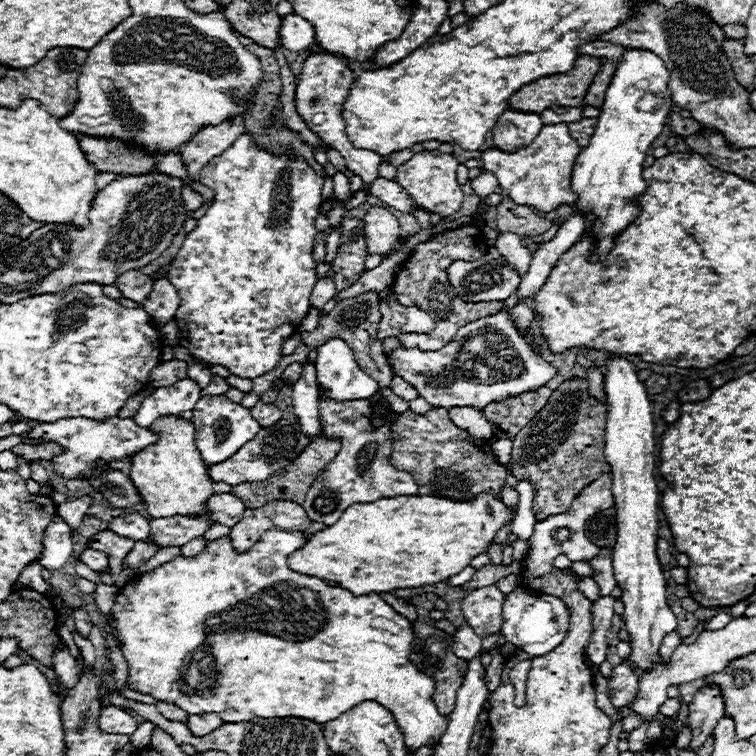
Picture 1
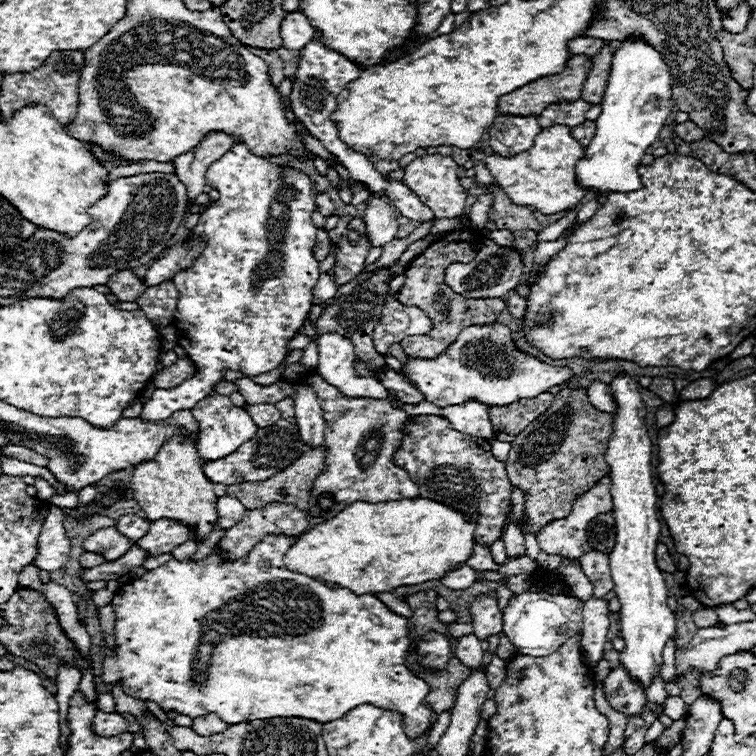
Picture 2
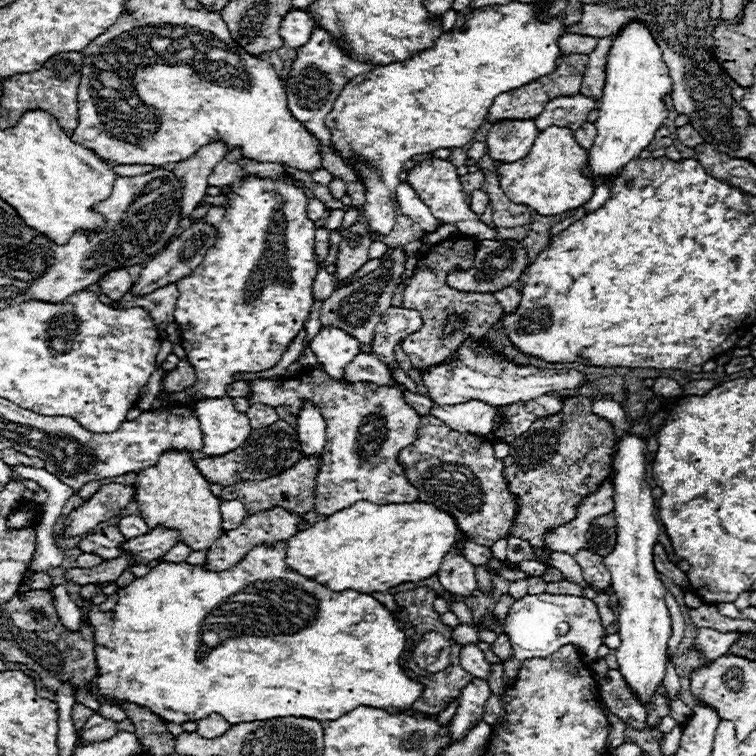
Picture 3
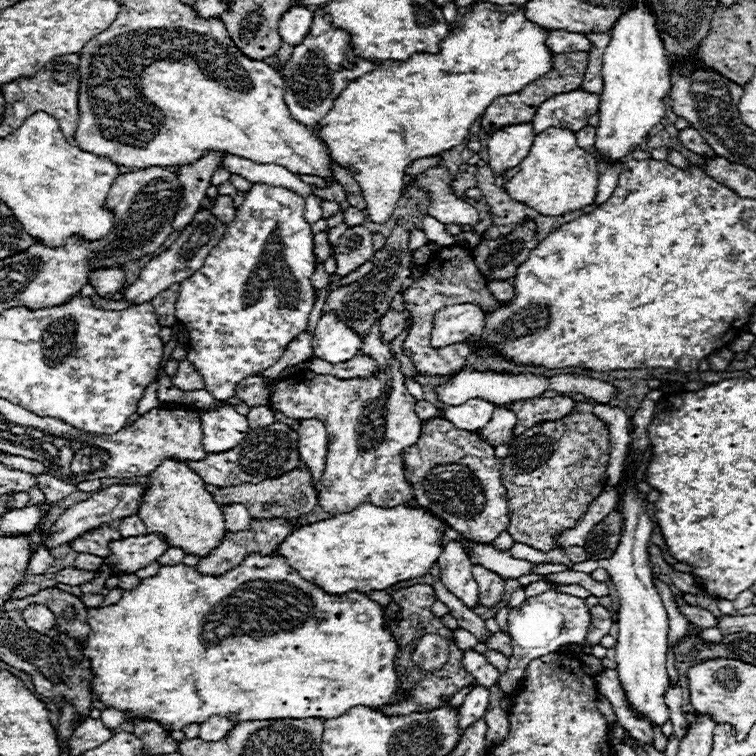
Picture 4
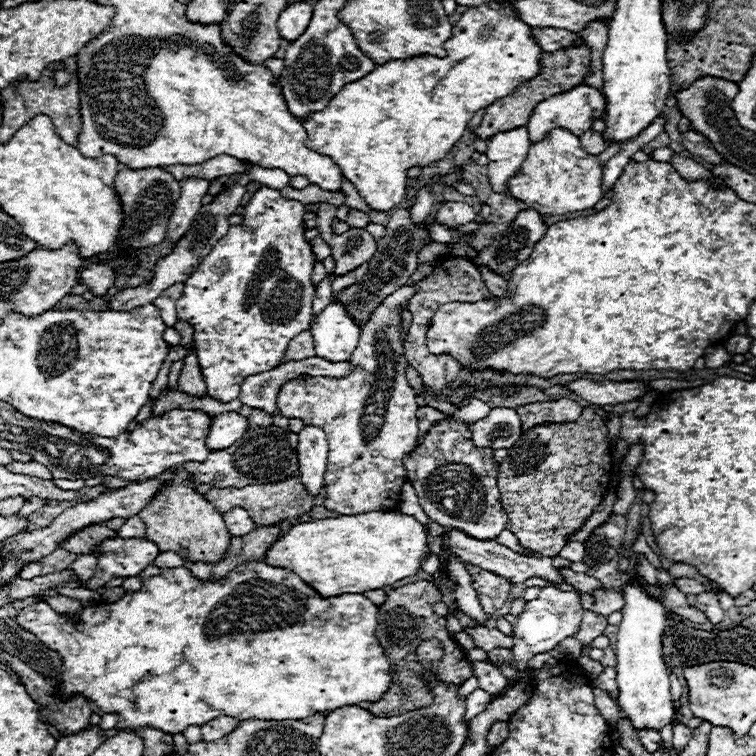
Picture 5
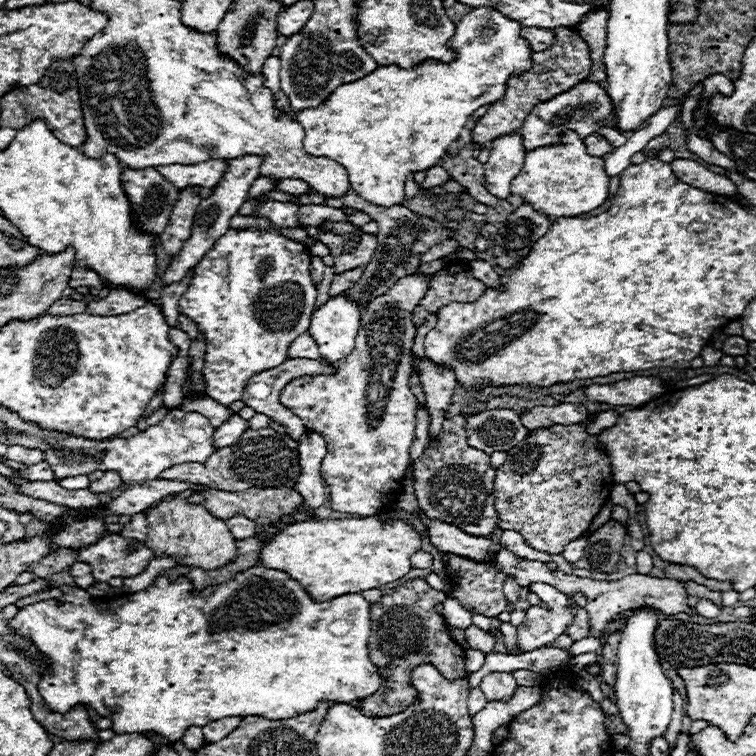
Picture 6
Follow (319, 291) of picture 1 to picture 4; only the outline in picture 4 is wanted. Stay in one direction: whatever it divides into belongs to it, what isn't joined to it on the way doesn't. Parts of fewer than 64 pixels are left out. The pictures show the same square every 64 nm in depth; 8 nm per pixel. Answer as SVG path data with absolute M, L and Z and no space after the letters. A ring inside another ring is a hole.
M318 262L318 264L316 264L316 270L314 270L314 274L312 274L312 286L314 286L316 290L318 290L318 288L326 288L328 282L330 282L330 276L328 276L328 272L324 270L324 266Z

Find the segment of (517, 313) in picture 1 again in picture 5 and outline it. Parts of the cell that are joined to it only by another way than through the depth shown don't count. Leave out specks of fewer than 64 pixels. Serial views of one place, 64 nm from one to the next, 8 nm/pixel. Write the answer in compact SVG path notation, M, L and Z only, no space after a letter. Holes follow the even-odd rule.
M478 266L478 272L480 272L480 276L482 276L486 288L488 288L494 296L500 296L500 298L502 298L502 296L506 294L508 284L506 284L506 280L504 280L502 276L494 274L494 272L492 272L490 268L486 268L486 266Z

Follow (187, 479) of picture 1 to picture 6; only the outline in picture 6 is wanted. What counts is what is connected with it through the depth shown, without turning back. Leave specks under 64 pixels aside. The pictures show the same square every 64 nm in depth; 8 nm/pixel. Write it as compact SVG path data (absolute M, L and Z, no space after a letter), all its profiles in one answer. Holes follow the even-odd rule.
M184 498L176 500L162 500L160 506L146 512L148 520L148 548L154 552L156 558L172 556L180 566L188 568L202 568L202 570L216 570L226 566L228 562L236 560L238 548L236 538L230 534L226 524L220 518L208 514L206 508L190 506Z

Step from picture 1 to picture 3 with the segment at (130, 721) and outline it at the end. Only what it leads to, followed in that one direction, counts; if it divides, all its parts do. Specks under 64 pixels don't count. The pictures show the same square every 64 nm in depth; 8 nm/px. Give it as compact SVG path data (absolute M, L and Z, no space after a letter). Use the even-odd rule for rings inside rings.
M94 714L88 718L88 722L84 724L82 728L82 734L80 734L80 740L84 744L92 744L92 742L102 742L102 740L108 740L112 736L116 736L118 732L118 724L112 722L112 720L106 720L102 718L100 714Z

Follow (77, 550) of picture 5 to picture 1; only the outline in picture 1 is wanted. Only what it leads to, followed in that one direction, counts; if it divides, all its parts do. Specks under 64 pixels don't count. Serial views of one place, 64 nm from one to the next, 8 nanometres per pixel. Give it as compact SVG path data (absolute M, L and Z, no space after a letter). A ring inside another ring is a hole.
M102 530L102 532L96 532L90 540L88 540L88 548L96 548L104 554L108 554L108 560L112 562L114 568L120 566L120 562L124 560L124 556L132 550L134 546L134 540L128 540L124 536L118 536L110 530Z

